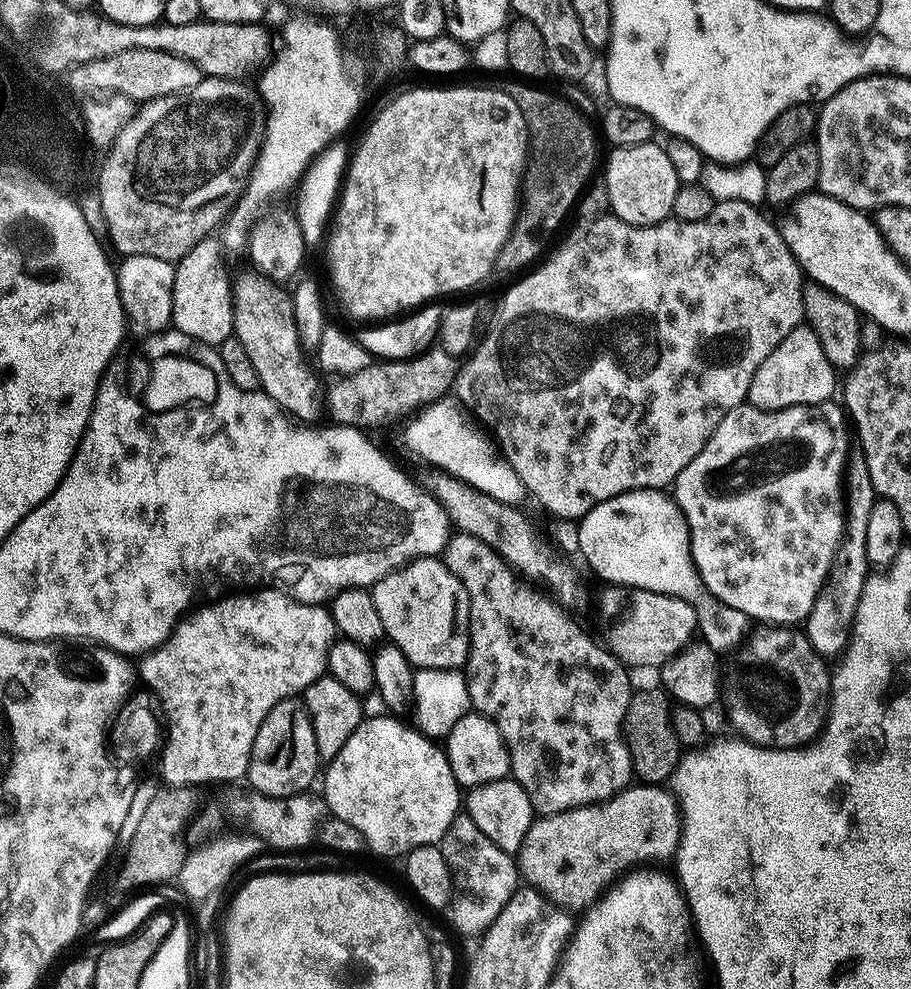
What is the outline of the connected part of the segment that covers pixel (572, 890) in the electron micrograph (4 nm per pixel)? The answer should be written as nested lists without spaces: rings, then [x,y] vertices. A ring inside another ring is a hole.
[[[629,786],[601,804],[533,819],[518,853],[521,877],[560,908],[584,910],[595,904],[617,877],[639,865],[639,860],[675,857],[682,817],[673,793],[660,786],[636,787],[640,788]]]

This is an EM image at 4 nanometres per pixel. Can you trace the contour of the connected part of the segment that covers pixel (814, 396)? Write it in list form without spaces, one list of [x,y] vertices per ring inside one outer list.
[[[802,322],[758,366],[754,378],[750,382],[747,403],[753,408],[763,412],[777,412],[783,408],[794,406],[820,406],[823,400],[832,396],[832,391],[837,391],[837,369],[833,368],[830,358],[826,358],[826,350],[822,350],[822,342],[818,342],[818,334]]]

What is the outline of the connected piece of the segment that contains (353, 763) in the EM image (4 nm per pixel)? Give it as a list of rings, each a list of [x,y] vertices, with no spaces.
[[[372,716],[361,720],[358,727],[354,730],[354,734],[350,734],[350,738],[346,738],[346,746],[342,746],[342,750],[338,750],[338,754],[333,760],[327,761],[326,767],[322,772],[322,784],[324,780],[324,792],[322,798],[330,806],[330,810],[338,818],[342,818],[342,822],[350,822],[350,826],[354,826],[354,830],[358,830],[364,836],[365,845],[374,848],[380,856],[400,856],[403,857],[410,850],[414,850],[418,846],[426,846],[427,844],[439,845],[440,840],[446,834],[446,830],[450,826],[450,822],[454,822],[454,818],[462,808],[462,788],[456,783],[452,767],[448,761],[448,753],[443,747],[440,748],[435,739],[429,738],[423,732],[415,727],[407,728],[404,724],[399,724],[392,716]]]

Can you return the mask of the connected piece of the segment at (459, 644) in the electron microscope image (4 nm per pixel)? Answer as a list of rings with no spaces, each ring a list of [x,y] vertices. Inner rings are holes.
[[[421,558],[418,560],[409,560],[403,568],[395,568],[392,572],[387,572],[377,584],[371,585],[370,591],[374,598],[374,610],[378,610],[378,618],[382,618],[385,637],[402,650],[402,654],[407,658],[413,669],[455,668],[460,670],[465,667],[468,658],[468,595],[460,579],[445,566],[443,559]]]

